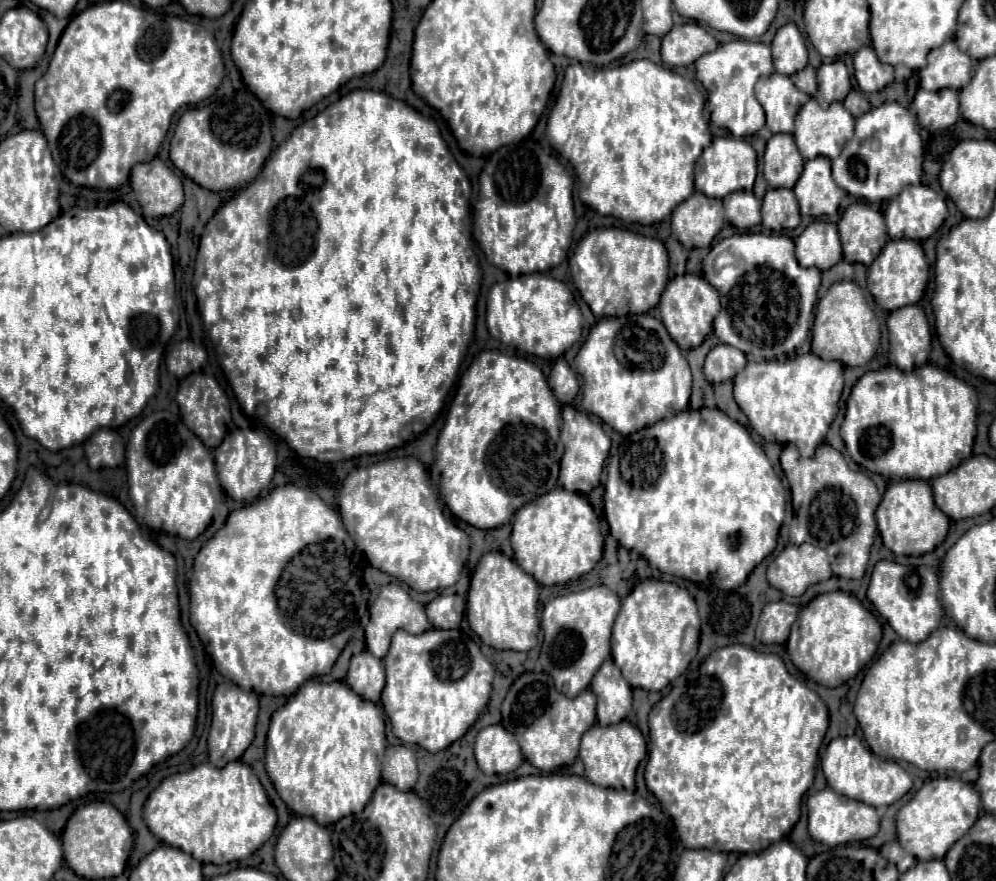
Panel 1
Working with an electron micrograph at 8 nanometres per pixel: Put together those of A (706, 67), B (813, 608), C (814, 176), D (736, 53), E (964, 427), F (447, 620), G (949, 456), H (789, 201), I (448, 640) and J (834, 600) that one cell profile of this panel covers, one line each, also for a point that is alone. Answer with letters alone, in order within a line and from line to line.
A D
B J
C
E G
F
H
I

